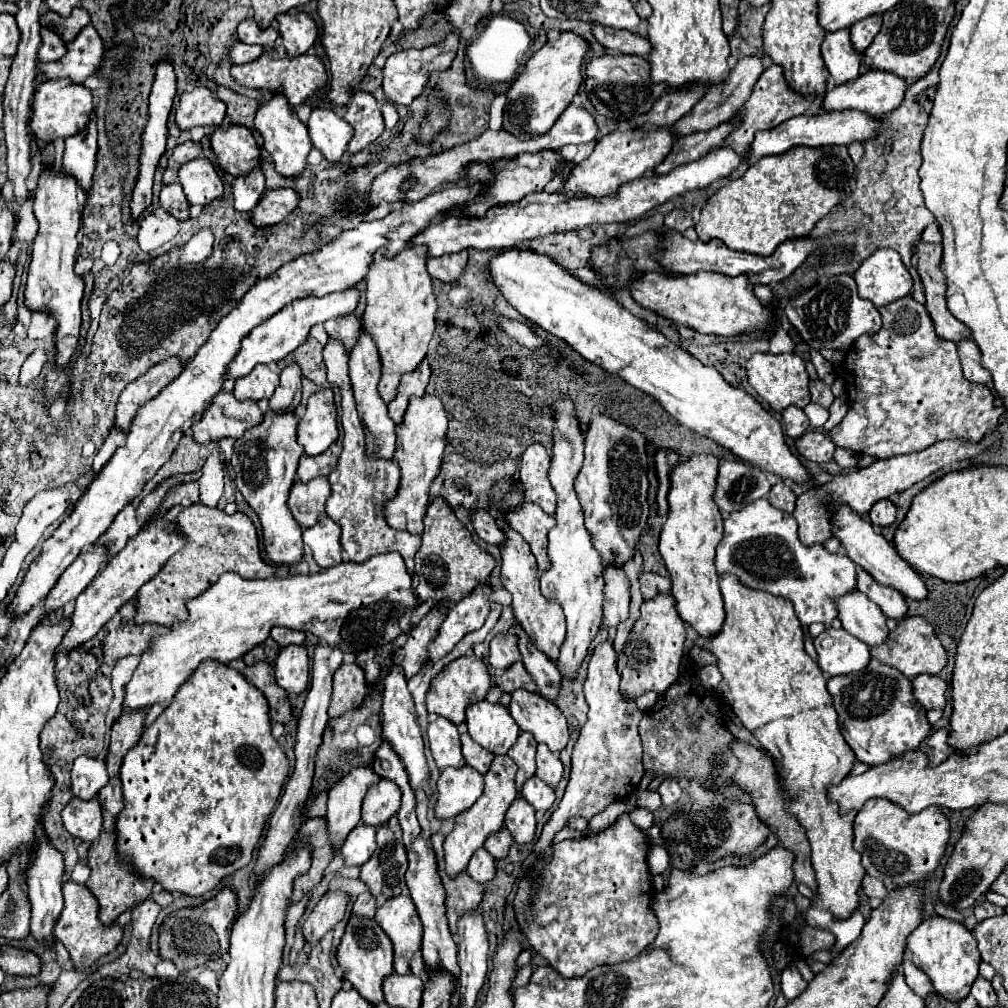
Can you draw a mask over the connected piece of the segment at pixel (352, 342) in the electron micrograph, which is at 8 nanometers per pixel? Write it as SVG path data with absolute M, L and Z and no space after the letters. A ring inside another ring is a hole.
M344 316L340 320L324 322L324 330L330 338L340 340L346 352L352 352L352 348L356 346L356 340L360 338L360 322L354 316Z

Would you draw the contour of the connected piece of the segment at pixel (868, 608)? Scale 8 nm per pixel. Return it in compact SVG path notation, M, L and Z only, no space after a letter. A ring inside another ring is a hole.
M858 590L850 592L848 596L842 596L838 602L838 618L842 622L842 628L862 640L864 644L878 646L888 638L888 626L886 626L886 616L880 612L868 596L862 596Z

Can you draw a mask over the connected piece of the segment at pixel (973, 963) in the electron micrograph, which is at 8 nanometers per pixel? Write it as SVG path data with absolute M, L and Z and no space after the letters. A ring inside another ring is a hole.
M932 916L908 936L906 950L912 956L912 962L930 978L936 994L950 1002L960 1002L970 994L970 988L978 978L980 952L976 948L976 938L962 924L942 916Z

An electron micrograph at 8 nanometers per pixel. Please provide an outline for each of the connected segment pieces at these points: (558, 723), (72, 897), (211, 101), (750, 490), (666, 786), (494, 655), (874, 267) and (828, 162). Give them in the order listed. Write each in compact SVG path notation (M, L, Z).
M516 690L510 702L510 716L522 732L530 732L536 742L546 744L552 752L566 748L570 738L568 724L554 702L536 692Z
M68 880L62 886L62 896L64 896L64 910L60 914L60 920L54 928L56 938L66 946L70 960L74 964L74 970L82 972L86 968L90 968L100 956L112 952L118 942L122 940L122 928L112 924L112 926L102 926L98 920L98 904L96 898L88 892L88 888Z
M194 88L180 96L176 124L180 130L194 126L220 126L226 116L226 104L208 88Z
M722 462L718 470L718 484L714 492L714 502L722 516L744 508L752 500L766 498L770 492L770 482L766 474L746 462Z
M666 778L666 780L658 786L658 792L660 792L660 796L662 796L662 804L664 804L664 806L672 806L672 804L678 802L682 790L680 790L680 786L676 784L676 780Z
M510 632L496 634L496 636L490 640L488 662L490 662L496 670L506 670L506 668L510 668L516 660L520 660L516 636L510 634Z
M892 248L874 252L854 272L858 294L870 300L876 308L896 302L912 292L912 276L900 260L900 254Z
M844 146L792 148L780 156L764 156L744 176L710 192L694 230L702 242L720 238L732 250L770 256L784 240L806 236L842 202L856 180L854 170L856 166Z

